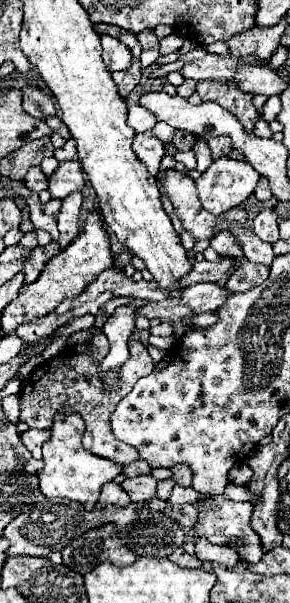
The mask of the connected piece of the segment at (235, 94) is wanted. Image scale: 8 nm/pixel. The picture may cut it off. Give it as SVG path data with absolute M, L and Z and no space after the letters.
M203 80L203 82L197 82L197 94L201 96L201 100L217 102L225 110L229 110L245 126L245 132L253 132L255 122L259 120L259 110L251 102L253 96L247 92L241 92L237 84Z

